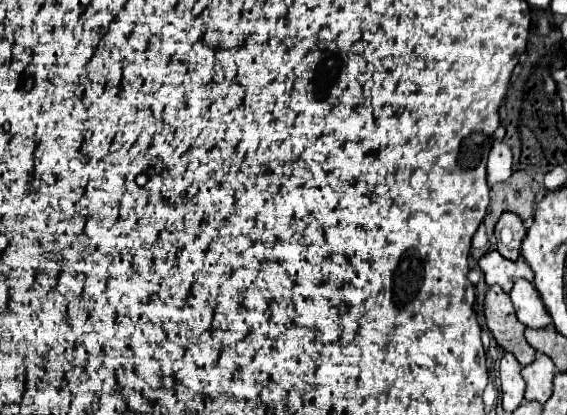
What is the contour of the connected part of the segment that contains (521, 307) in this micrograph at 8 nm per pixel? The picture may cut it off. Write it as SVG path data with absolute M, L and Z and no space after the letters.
M517 280L511 290L511 300L517 312L517 318L529 326L529 328L545 328L549 326L549 314L545 314L545 308L541 306L541 296L537 294L537 288L529 280Z

